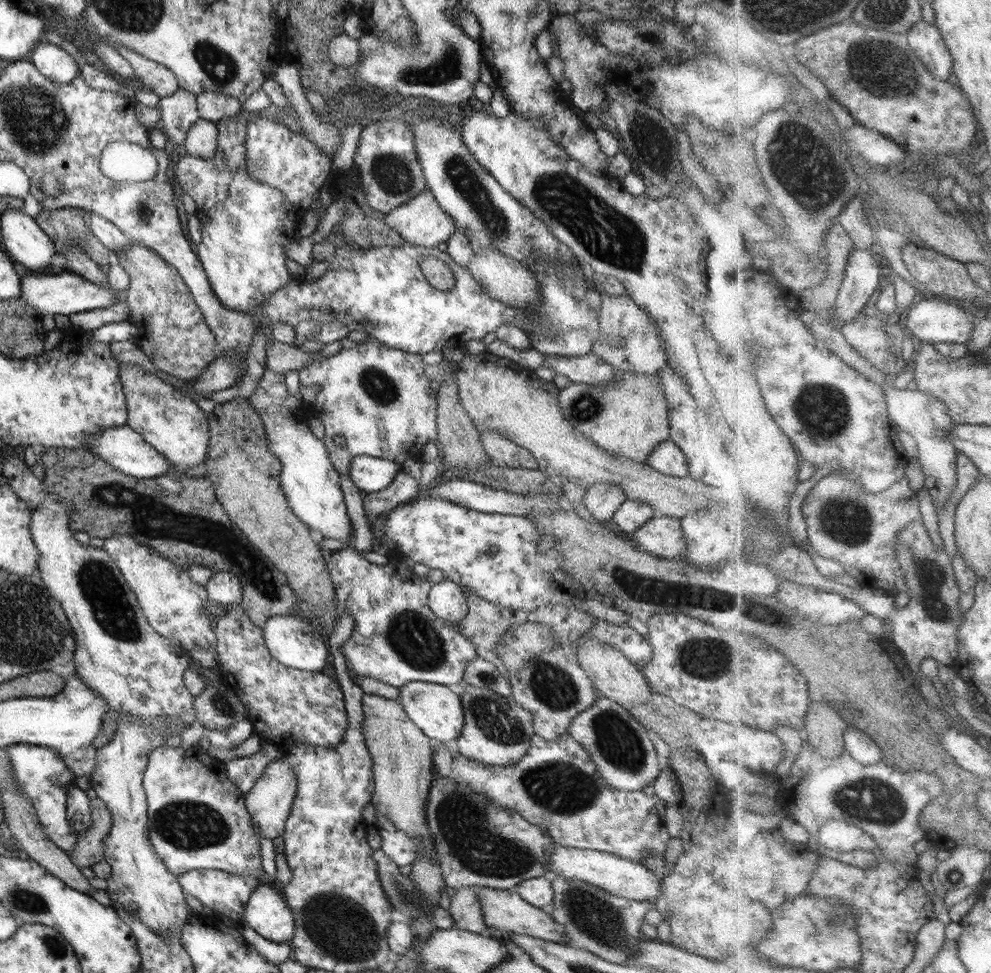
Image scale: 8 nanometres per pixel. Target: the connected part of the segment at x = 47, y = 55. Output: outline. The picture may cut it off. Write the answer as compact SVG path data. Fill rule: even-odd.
M45 39L34 46L28 60L40 71L40 74L56 84L68 84L81 74L76 60L68 52Z

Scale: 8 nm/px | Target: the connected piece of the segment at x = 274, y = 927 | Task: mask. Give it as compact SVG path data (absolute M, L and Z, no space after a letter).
M266 881L248 899L243 922L272 942L289 942L295 936L292 909Z

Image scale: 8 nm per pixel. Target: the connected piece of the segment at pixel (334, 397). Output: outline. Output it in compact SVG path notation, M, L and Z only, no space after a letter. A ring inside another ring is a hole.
M369 339L358 347L342 349L332 356L322 355L310 365L297 370L302 386L318 386L316 398L309 405L322 420L325 435L323 442L334 468L340 474L350 472L350 460L354 456L373 456L403 463L406 458L418 459L427 442L437 440L436 390L424 374L422 354L411 355L382 345L378 340Z

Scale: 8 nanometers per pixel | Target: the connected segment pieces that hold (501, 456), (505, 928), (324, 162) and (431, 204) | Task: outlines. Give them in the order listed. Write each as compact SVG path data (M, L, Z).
M480 431L479 436L492 465L538 469L536 457L528 449L518 446L498 431Z
M478 887L476 893L482 903L482 913L484 913L482 919L488 928L492 929L494 935L504 937L508 933L524 934L563 945L569 941L563 926L553 919L548 909L532 906L515 892Z
M255 117L246 126L246 169L252 177L282 191L289 204L308 210L314 194L326 183L331 172L331 157L284 123Z
M428 187L418 196L407 200L402 206L398 206L398 208L386 213L384 223L400 233L405 242L428 248L437 247L441 242L446 242L456 232L454 218L442 211L436 197Z

